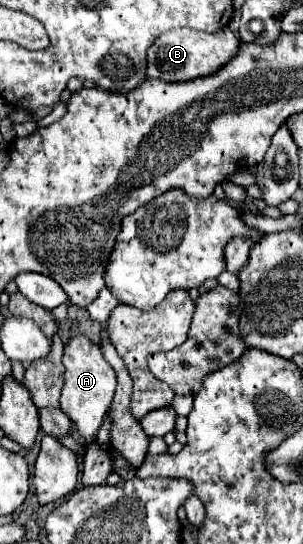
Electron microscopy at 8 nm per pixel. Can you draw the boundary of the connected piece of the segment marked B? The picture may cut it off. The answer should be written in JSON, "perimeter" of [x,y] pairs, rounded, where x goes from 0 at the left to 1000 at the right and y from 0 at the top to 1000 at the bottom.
{"perimeter":[[[746,50],[713,61],[673,61],[640,53],[561,53],[528,61],[502,86],[488,90],[488,142],[535,149],[627,149],[660,138],[686,138],[719,131],[739,116],[759,112],[785,94],[785,72]]]}

